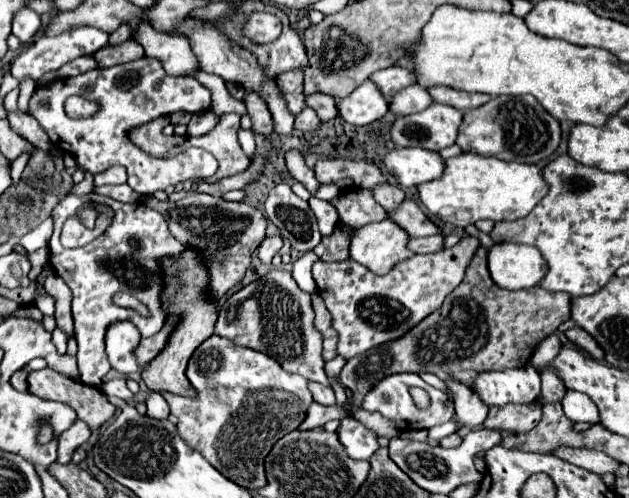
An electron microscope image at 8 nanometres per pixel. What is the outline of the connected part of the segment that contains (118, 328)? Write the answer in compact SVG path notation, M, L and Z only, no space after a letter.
M116 322L106 332L106 354L112 368L124 374L140 372L140 364L136 360L136 346L140 344L140 332L132 322Z

